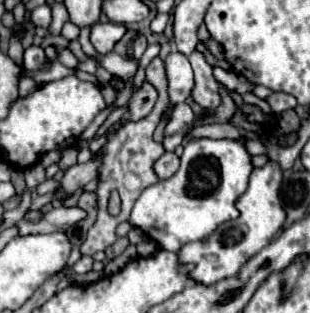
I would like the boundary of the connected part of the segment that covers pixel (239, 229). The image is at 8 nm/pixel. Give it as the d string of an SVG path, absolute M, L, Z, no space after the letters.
M267 161L263 167L253 169L247 191L239 197L237 209L239 217L235 221L223 223L207 241L187 243L179 251L179 259L183 263L195 263L195 269L191 271L191 277L197 283L217 283L219 279L225 279L227 275L235 275L239 267L255 253L259 253L273 235L281 229L285 221L285 211L279 203L279 187L283 179L283 169L275 161Z

